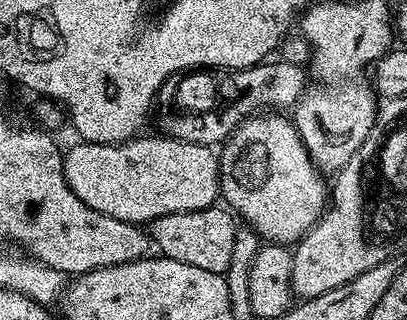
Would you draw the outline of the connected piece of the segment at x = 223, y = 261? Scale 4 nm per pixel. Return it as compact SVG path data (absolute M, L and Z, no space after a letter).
M225 206L205 207L202 211L172 213L149 224L150 242L163 256L172 261L184 261L184 265L196 265L207 273L225 275L232 261L232 241L236 241L236 219Z

